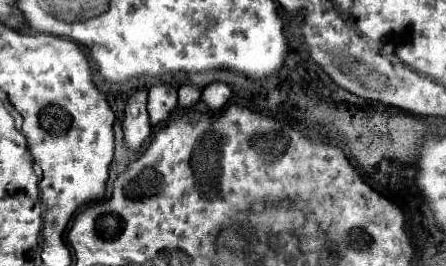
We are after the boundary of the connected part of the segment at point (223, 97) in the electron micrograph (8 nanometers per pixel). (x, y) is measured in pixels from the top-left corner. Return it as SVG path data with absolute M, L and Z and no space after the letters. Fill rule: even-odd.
M214 81L214 83L210 83L210 85L206 85L206 87L202 89L202 101L204 101L212 111L220 111L220 109L228 103L230 95L232 95L230 85L220 83L220 81Z

